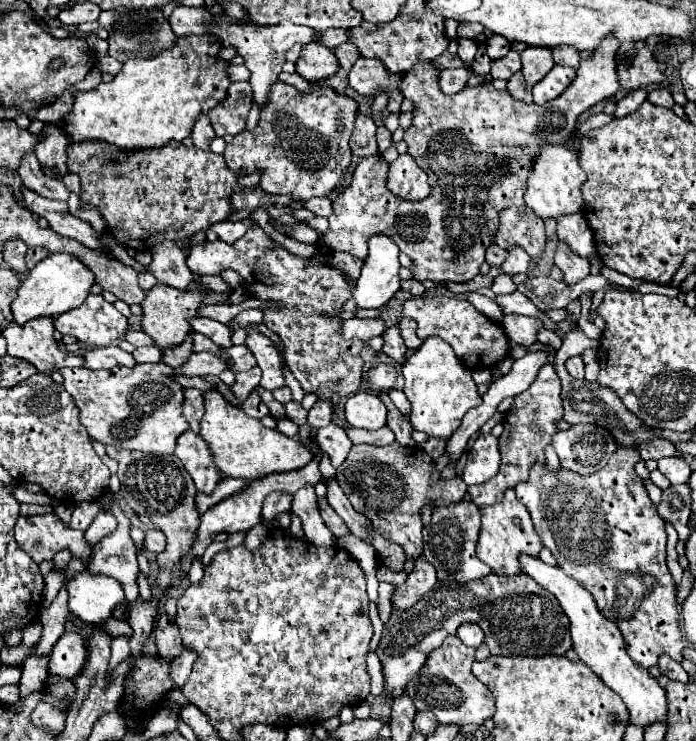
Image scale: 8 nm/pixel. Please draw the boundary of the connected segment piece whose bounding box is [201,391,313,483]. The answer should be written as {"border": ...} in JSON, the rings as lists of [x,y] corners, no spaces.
{"border":[[[209,391],[203,397],[205,397],[205,415],[201,419],[201,437],[207,441],[215,465],[223,475],[245,479],[251,483],[271,473],[287,473],[303,469],[313,461],[313,453],[299,439],[285,437],[277,429],[267,429],[259,419],[245,415],[241,407],[227,403],[227,399],[221,393]]]}

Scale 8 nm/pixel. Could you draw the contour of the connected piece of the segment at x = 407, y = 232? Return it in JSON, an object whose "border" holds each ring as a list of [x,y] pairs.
{"border":[[[607,37],[605,41],[601,41],[601,45],[593,51],[593,57],[591,57],[589,61],[581,61],[581,65],[579,65],[579,69],[577,69],[575,81],[573,81],[557,99],[553,99],[553,101],[549,101],[549,103],[545,103],[545,105],[535,105],[535,103],[525,105],[525,103],[521,103],[521,101],[515,101],[515,99],[511,99],[509,91],[499,91],[499,89],[495,89],[491,83],[479,83],[479,85],[473,85],[473,87],[465,85],[459,93],[455,93],[455,95],[445,95],[445,93],[441,91],[441,87],[439,87],[441,69],[437,69],[437,67],[433,65],[433,61],[415,63],[415,65],[405,73],[403,83],[401,83],[401,93],[403,93],[403,97],[409,99],[409,101],[413,101],[413,105],[415,105],[415,109],[413,109],[413,125],[405,131],[405,143],[409,145],[407,153],[413,155],[415,161],[423,167],[423,171],[429,175],[431,195],[429,195],[427,199],[423,199],[423,201],[389,201],[389,195],[369,195],[369,191],[367,191],[367,159],[361,159],[359,165],[357,165],[355,171],[353,171],[353,181],[351,181],[351,185],[349,185],[345,191],[341,191],[339,197],[333,201],[333,213],[329,215],[329,229],[327,229],[325,235],[321,235],[321,245],[325,247],[325,251],[327,251],[327,249],[329,249],[329,251],[347,251],[347,253],[351,253],[351,255],[355,255],[355,257],[359,257],[359,259],[365,259],[365,257],[367,257],[367,239],[369,239],[373,233],[385,233],[385,235],[389,235],[389,237],[399,245],[399,249],[401,249],[403,253],[407,253],[407,255],[413,259],[411,271],[413,271],[413,275],[415,275],[417,281],[429,279],[429,281],[435,281],[435,283],[441,283],[441,281],[459,281],[459,283],[463,283],[463,281],[473,279],[473,277],[479,273],[481,263],[485,263],[485,251],[487,251],[487,247],[495,243],[499,213],[501,213],[505,207],[511,207],[511,205],[513,205],[513,207],[523,207],[523,205],[525,205],[523,193],[525,193],[525,183],[527,183],[527,179],[529,179],[529,167],[533,167],[533,159],[541,153],[541,147],[543,147],[543,145],[563,145],[563,143],[567,143],[567,141],[571,139],[573,131],[575,131],[575,125],[577,125],[577,119],[579,119],[581,113],[585,113],[585,111],[591,109],[593,105],[597,105],[597,103],[601,103],[601,101],[611,99],[611,97],[617,95],[617,91],[619,91],[619,81],[617,81],[617,73],[615,73],[615,51],[617,51],[617,47],[619,47],[617,39]]]}

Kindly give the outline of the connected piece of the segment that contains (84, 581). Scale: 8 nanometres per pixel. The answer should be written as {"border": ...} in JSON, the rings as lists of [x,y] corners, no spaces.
{"border":[[[89,571],[77,573],[67,589],[71,613],[87,625],[105,623],[113,611],[125,603],[121,583],[107,575],[93,575]]]}

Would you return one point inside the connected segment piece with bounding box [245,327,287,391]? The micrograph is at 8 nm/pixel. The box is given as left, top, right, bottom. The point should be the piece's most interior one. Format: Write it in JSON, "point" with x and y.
{"point":[268,358]}

